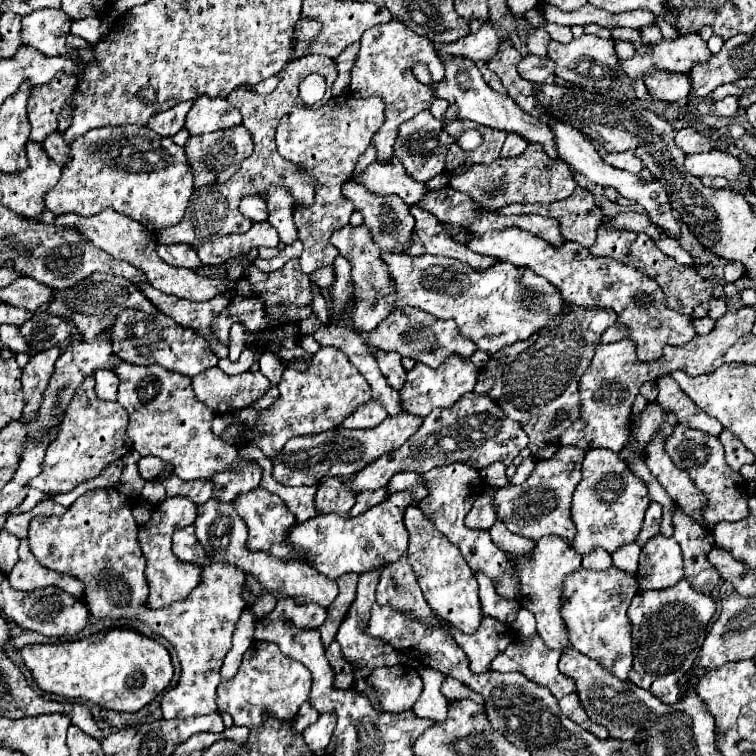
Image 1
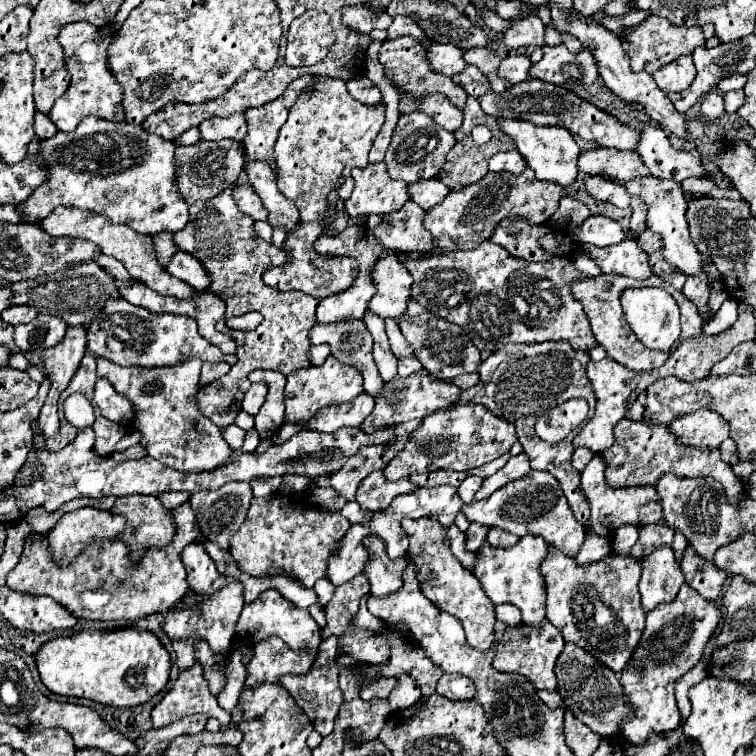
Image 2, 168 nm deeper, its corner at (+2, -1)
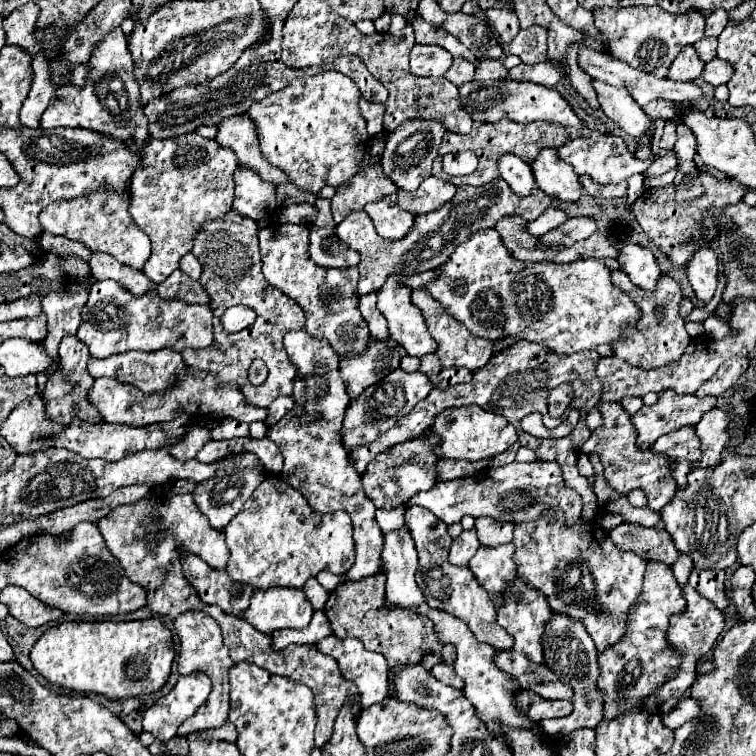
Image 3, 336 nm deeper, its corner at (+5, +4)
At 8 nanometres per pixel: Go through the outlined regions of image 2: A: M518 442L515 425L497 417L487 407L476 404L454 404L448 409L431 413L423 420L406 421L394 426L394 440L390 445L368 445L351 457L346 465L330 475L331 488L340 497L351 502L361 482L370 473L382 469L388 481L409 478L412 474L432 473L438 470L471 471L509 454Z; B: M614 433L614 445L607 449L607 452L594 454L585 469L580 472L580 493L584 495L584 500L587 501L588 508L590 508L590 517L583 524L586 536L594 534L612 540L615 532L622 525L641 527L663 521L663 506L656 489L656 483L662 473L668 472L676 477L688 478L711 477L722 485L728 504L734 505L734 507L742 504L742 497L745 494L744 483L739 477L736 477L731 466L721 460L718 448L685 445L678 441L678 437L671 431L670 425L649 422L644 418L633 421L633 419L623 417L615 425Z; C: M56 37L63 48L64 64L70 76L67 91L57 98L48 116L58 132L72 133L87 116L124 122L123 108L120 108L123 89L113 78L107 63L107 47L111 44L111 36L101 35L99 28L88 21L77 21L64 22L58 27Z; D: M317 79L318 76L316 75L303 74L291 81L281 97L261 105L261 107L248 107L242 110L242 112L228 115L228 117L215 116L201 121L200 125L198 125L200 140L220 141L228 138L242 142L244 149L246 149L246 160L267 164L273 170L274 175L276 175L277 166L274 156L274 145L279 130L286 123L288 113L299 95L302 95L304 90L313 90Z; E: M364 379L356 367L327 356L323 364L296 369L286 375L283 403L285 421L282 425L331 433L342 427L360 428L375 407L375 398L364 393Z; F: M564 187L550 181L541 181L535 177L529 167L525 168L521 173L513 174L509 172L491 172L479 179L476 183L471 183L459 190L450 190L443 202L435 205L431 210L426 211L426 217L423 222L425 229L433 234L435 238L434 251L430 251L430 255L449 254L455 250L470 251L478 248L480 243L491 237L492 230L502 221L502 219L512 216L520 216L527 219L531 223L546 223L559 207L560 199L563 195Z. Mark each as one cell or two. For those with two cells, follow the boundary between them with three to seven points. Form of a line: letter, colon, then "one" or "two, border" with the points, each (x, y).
A: two, border (422, 420), (403, 445), (382, 470)
B: two, border (600, 454), (606, 463), (606, 479), (613, 485), (652, 484), (655, 486)
C: one
D: two, border (242, 112), (246, 126), (246, 133), (242, 141)
E: two, border (363, 393), (361, 392), (348, 403), (340, 404), (337, 407), (327, 407), (308, 426)
F: one

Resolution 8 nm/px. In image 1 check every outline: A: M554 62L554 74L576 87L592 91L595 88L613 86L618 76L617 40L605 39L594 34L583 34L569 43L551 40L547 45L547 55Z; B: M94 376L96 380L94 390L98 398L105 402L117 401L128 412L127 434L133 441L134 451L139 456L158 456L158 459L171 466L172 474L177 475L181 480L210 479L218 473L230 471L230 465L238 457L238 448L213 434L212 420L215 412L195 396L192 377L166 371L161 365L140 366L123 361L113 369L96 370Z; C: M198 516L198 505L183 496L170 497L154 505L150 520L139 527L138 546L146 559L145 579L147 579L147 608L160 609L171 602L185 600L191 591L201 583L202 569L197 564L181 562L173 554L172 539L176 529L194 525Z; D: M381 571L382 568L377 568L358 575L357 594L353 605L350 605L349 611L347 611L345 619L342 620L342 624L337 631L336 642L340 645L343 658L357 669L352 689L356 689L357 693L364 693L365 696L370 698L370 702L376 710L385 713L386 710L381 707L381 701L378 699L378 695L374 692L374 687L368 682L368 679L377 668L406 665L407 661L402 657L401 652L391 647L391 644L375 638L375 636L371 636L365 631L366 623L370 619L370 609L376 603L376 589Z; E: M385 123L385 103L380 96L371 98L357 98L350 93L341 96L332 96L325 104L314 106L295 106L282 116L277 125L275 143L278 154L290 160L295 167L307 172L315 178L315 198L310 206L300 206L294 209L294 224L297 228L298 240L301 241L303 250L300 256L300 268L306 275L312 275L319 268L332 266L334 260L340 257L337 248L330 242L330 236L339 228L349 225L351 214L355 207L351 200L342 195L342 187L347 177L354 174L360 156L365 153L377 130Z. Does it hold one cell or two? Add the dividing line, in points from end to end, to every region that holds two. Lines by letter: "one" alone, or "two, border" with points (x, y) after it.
A: one
B: two, border (112, 369), (119, 381), (117, 400)
C: one
D: one
E: one

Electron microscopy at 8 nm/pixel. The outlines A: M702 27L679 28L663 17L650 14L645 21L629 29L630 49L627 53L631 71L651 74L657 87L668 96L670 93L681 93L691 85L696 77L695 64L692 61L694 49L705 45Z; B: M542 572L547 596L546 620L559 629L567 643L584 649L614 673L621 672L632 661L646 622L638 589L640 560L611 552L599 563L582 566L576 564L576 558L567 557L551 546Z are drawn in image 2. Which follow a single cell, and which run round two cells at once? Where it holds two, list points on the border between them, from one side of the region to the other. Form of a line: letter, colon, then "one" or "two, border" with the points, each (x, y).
A: two, border (691, 56), (688, 54), (679, 55), (657, 68), (651, 74)
B: one

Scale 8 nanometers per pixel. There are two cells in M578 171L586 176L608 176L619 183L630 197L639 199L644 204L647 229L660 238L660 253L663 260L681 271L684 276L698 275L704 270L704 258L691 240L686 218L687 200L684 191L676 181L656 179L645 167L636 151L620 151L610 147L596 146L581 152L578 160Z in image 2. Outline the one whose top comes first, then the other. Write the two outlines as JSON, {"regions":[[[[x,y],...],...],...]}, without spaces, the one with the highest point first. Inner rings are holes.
{"regions":[[[[596,146],[581,152],[577,165],[581,174],[608,176],[619,184],[650,174],[636,151],[620,151],[610,147]]],[[[651,174],[646,177],[637,177],[624,181],[621,184],[630,197],[639,199],[644,204],[647,229],[660,238],[660,253],[663,260],[667,261],[672,267],[681,271],[684,276],[698,275],[704,270],[704,258],[699,253],[697,246],[691,240],[686,218],[687,200],[684,191],[676,181],[656,179]]]]}

